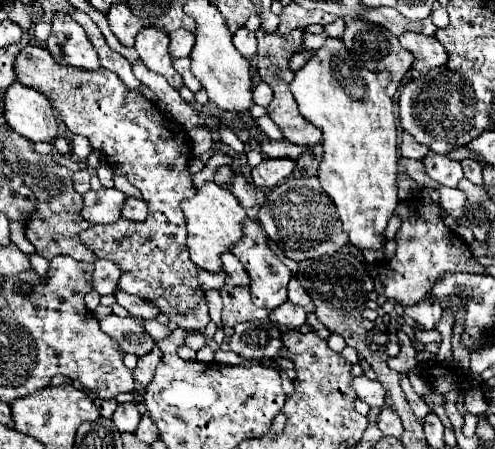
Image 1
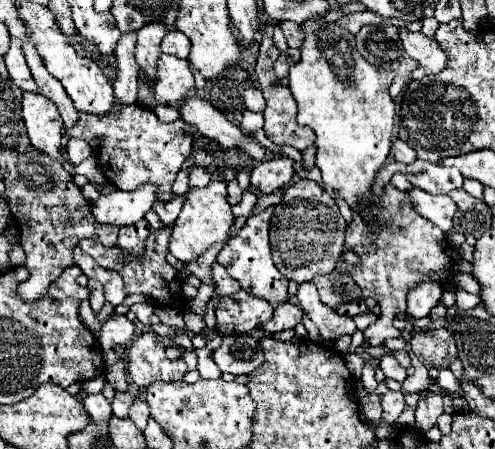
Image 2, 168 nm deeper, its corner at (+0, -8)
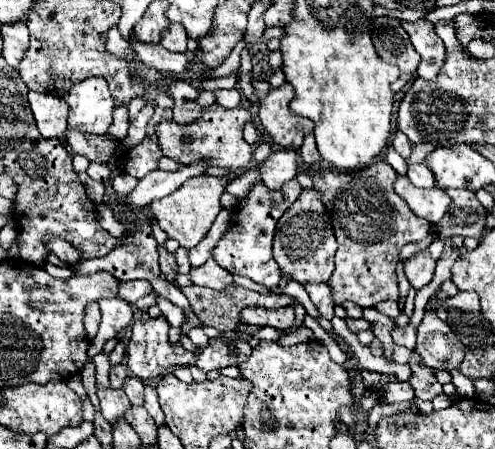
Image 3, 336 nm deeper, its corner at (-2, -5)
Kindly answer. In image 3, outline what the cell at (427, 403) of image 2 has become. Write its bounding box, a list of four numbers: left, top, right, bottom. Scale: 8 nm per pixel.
[410,351,442,401]

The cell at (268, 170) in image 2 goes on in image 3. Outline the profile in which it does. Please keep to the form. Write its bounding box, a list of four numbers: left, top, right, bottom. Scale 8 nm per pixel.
[260,149,298,189]

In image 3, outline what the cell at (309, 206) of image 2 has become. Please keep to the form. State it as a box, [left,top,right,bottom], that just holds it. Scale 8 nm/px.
[274,189,338,283]

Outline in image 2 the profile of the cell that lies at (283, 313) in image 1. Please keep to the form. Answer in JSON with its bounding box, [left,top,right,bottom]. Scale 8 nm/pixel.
[262,302,302,332]

